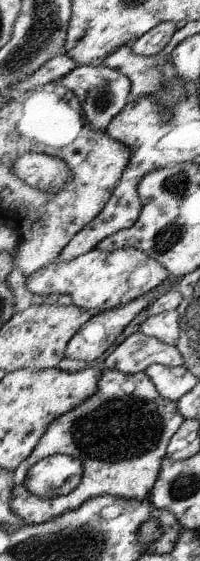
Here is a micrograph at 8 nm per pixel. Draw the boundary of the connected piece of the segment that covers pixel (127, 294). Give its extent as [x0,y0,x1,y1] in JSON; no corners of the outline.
[28,246,171,312]

